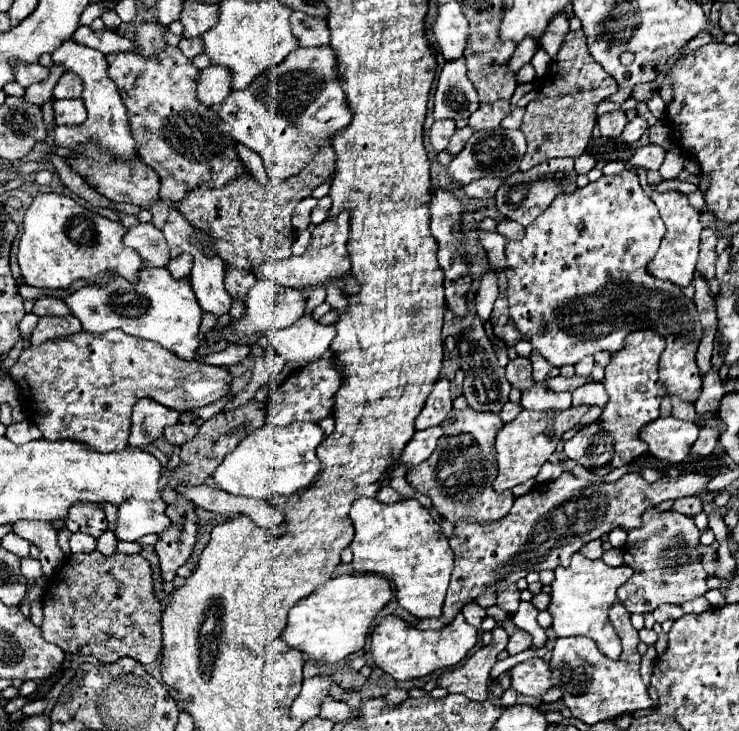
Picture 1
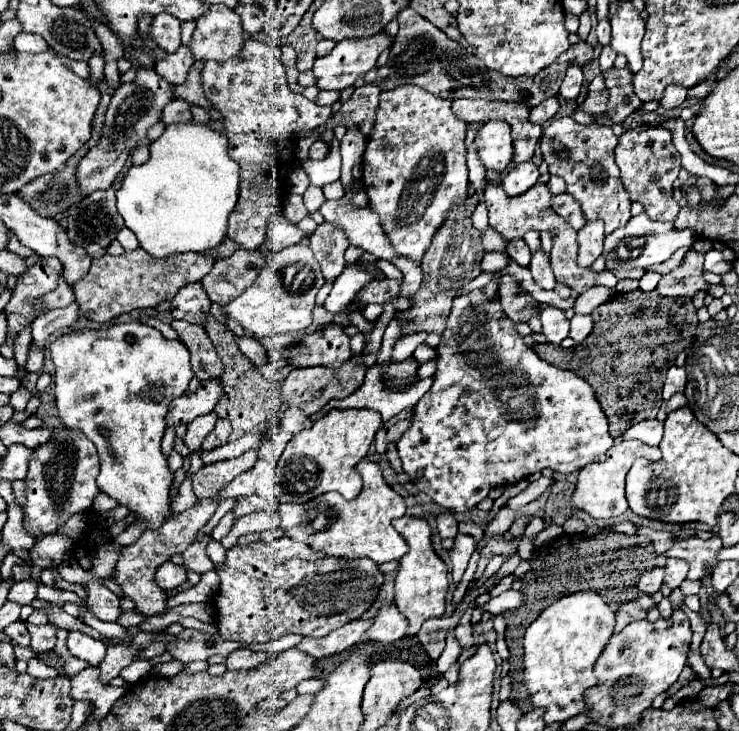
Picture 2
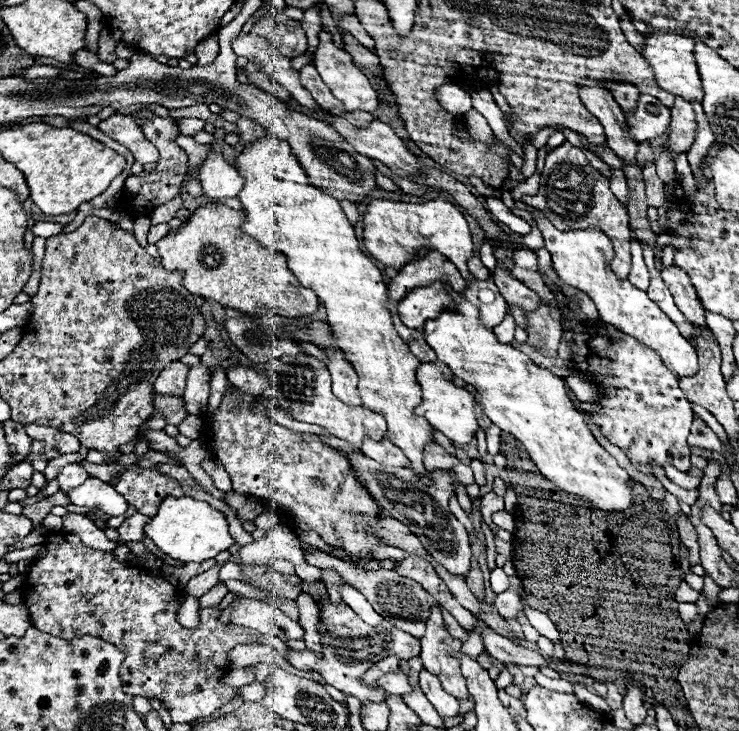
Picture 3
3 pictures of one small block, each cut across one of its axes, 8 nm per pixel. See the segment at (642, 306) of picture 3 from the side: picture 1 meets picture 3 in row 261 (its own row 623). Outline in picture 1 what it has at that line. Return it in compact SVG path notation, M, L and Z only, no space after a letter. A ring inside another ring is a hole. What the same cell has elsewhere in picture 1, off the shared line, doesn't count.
M576 552L572 556L570 566L558 566L556 578L550 584L550 606L548 612L552 614L552 630L558 638L562 636L588 636L592 638L600 652L604 652L608 658L616 660L620 656L620 638L612 628L612 622L608 618L608 608L612 602L616 602L616 588L624 584L632 576L632 568L628 566L606 566L602 560L590 560Z

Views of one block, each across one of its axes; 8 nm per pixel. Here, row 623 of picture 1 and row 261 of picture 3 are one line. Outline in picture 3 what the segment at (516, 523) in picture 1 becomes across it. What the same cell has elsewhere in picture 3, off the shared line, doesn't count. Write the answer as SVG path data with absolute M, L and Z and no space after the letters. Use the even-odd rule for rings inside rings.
M432 250L422 260L406 264L398 272L398 276L388 284L390 286L388 294L390 294L392 302L398 302L398 298L404 298L404 294L408 294L408 290L412 290L412 286L428 286L438 280L450 282L456 292L464 292L470 284L468 280L464 280L460 276L458 268L450 260L446 260L440 252Z

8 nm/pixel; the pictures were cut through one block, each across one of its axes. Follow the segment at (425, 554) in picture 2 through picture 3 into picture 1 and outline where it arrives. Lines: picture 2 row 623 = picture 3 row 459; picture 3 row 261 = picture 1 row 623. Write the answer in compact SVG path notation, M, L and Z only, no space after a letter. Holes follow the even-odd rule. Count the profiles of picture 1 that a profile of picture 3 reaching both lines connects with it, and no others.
M354 574L330 578L324 586L316 588L310 596L302 598L288 616L288 626L282 640L316 662L336 664L352 652L360 652L372 628L376 614L392 598L392 586L378 574Z

